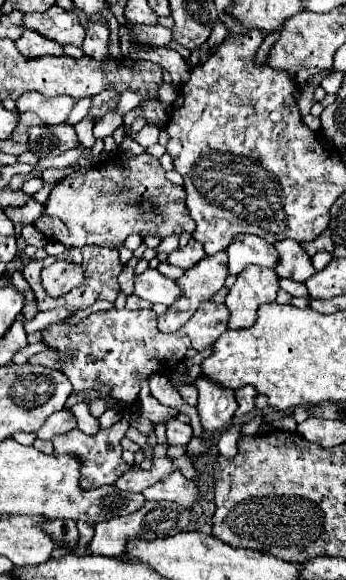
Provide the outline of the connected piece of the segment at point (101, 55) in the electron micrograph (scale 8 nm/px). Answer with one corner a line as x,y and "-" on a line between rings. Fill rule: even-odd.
90,23
88,25
88,31
86,31
86,37
84,37
84,43
82,43
82,49
88,57
96,59
96,61
102,61
106,57
110,57
108,53
108,27
102,25
102,23

